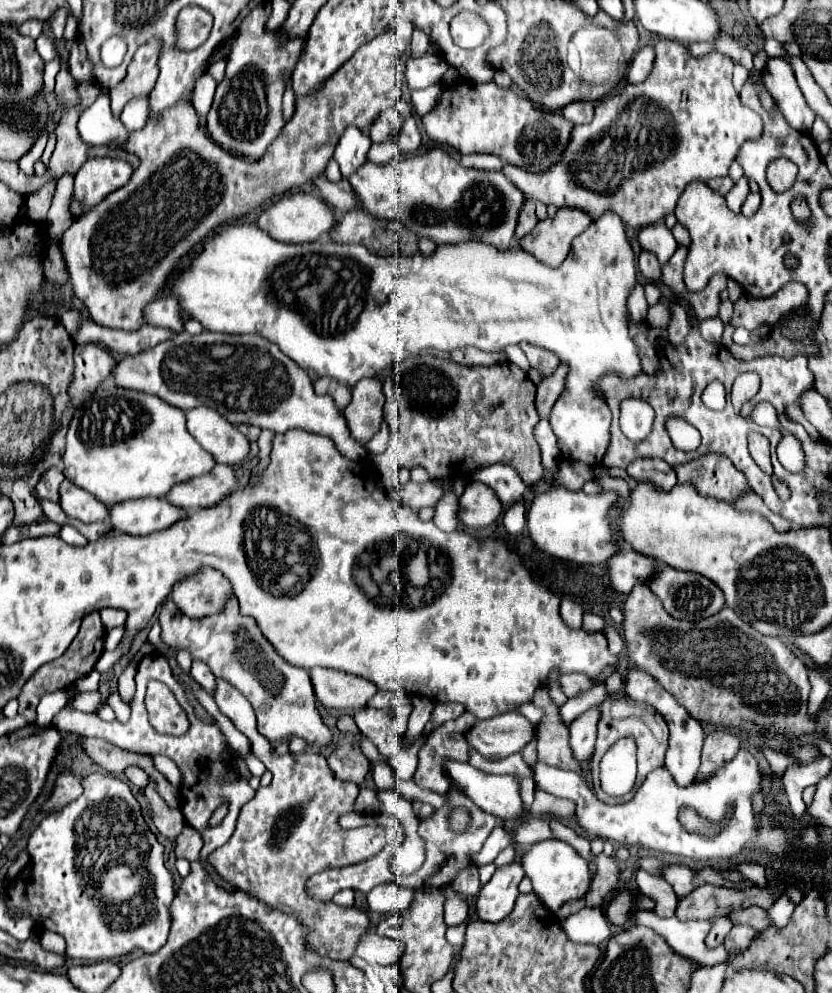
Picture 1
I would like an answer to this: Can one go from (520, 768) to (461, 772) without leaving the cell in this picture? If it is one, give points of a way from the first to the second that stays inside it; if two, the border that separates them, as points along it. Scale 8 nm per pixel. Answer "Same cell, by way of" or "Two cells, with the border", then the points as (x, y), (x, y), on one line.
Two cells, with the border (468, 762), (473, 767), (476, 767), (477, 769), (484, 771), (485, 773), (492, 773), (493, 775), (515, 775), (518, 777)

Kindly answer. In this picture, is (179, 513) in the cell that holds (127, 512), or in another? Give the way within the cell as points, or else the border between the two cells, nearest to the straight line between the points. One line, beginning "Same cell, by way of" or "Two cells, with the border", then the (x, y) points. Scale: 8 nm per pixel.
Same cell, by way of (163, 505)

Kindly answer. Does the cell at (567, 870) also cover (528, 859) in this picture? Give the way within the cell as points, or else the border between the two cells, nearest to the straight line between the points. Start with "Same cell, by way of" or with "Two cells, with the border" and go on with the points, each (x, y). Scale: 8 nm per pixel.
Same cell, by way of (548, 867)

